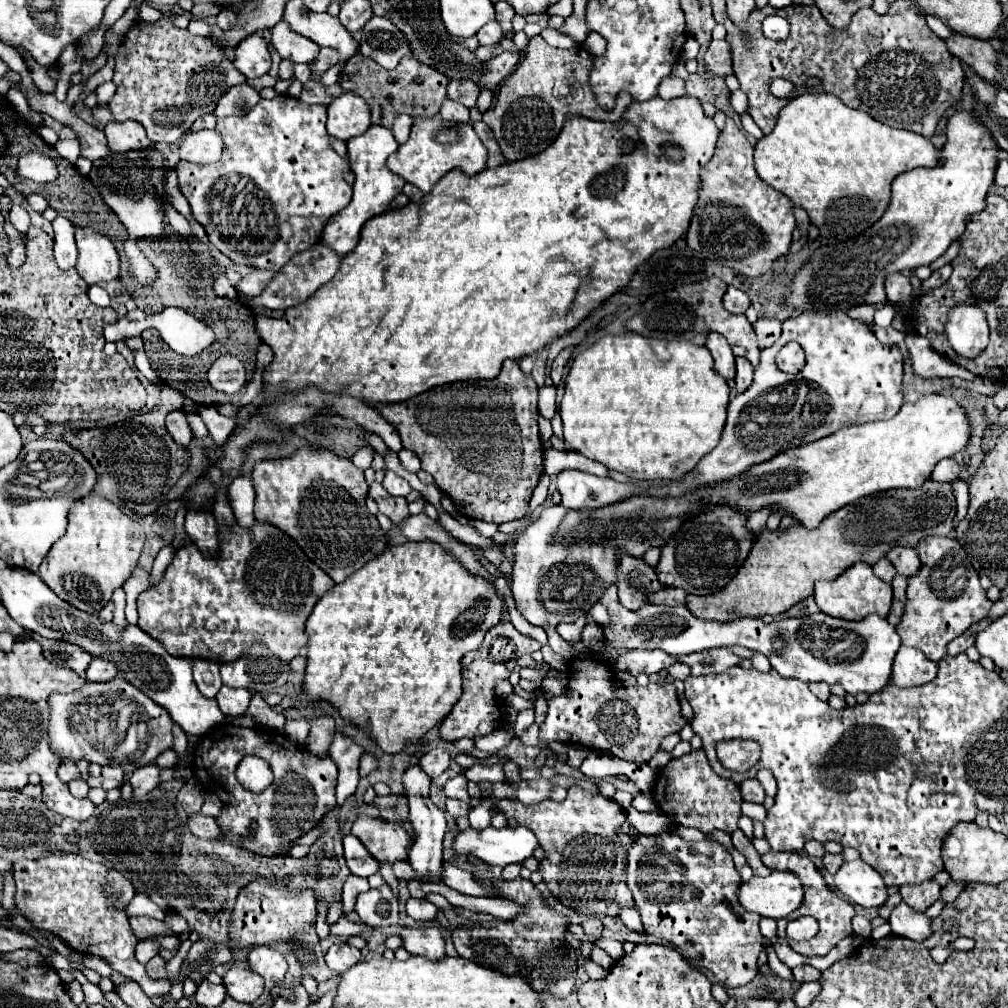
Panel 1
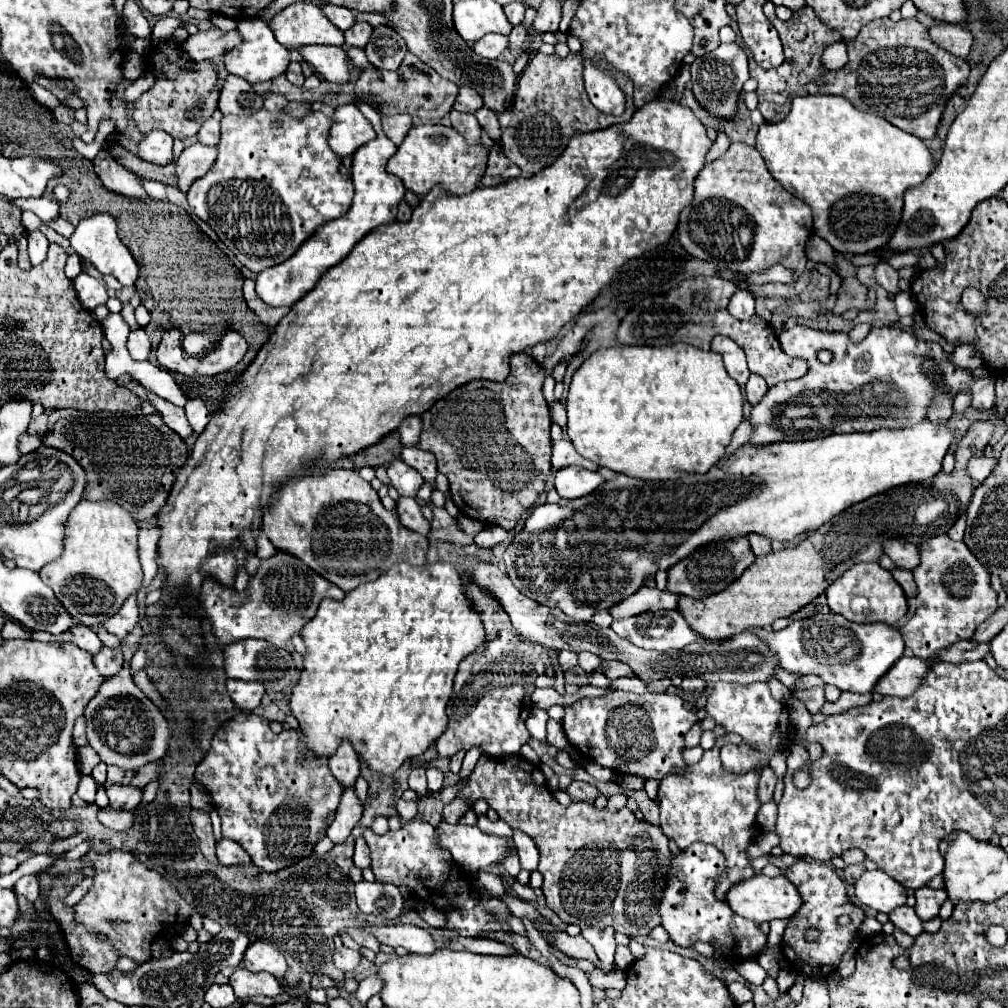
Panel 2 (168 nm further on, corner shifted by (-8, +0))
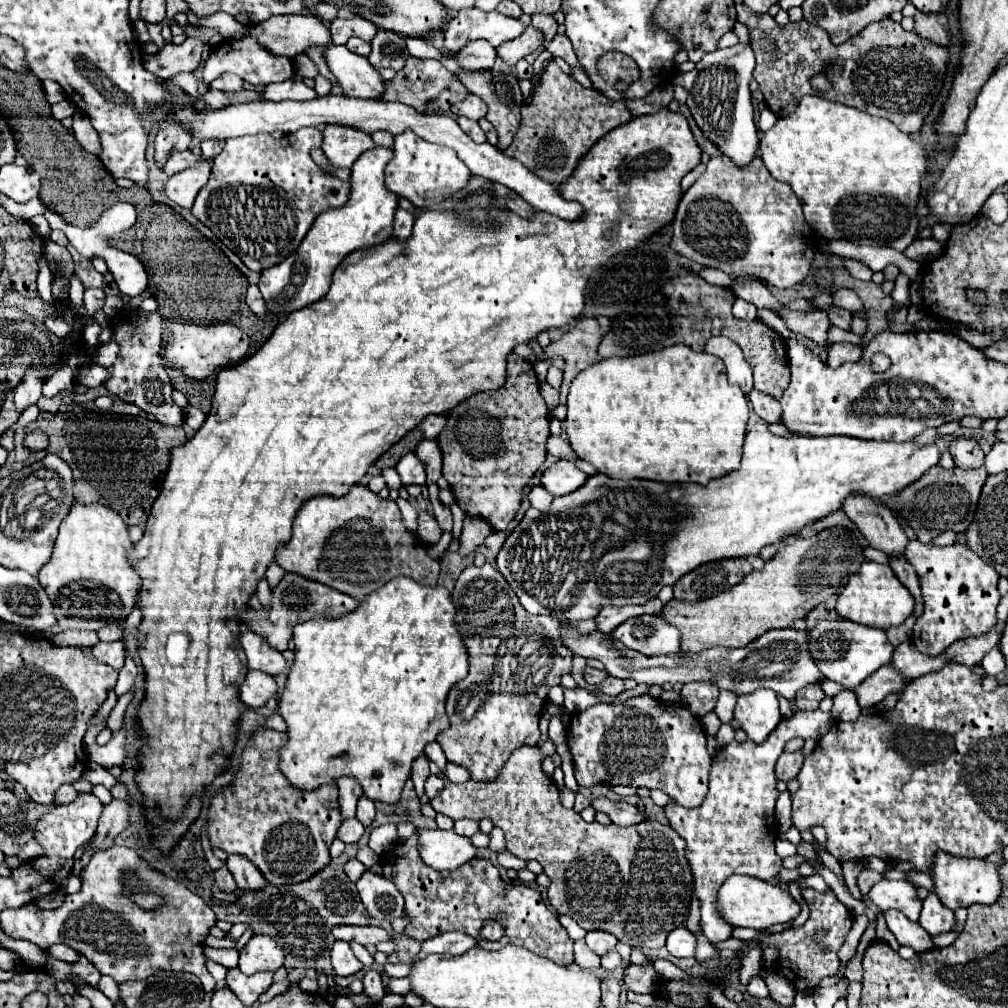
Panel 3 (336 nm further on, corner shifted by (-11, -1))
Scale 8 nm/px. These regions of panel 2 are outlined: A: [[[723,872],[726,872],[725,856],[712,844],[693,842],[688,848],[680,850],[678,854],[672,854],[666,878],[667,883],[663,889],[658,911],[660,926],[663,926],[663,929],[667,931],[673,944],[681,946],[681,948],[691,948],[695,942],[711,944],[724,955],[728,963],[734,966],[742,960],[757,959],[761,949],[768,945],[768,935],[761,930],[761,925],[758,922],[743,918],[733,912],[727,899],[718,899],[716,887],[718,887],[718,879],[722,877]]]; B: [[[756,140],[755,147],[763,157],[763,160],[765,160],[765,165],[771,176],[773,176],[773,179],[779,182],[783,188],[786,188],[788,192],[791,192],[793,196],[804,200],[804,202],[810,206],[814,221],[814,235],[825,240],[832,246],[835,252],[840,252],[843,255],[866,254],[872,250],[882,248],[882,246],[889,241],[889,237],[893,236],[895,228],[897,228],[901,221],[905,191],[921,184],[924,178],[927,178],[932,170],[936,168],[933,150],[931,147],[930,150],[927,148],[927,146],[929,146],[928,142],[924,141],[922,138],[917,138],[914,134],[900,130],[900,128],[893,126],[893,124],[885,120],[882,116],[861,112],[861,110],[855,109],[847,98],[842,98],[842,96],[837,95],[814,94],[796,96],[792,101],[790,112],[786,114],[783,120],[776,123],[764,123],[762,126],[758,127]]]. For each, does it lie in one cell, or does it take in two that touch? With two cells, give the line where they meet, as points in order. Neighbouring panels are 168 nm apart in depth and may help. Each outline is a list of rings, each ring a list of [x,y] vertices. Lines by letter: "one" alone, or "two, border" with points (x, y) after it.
A: one
B: one

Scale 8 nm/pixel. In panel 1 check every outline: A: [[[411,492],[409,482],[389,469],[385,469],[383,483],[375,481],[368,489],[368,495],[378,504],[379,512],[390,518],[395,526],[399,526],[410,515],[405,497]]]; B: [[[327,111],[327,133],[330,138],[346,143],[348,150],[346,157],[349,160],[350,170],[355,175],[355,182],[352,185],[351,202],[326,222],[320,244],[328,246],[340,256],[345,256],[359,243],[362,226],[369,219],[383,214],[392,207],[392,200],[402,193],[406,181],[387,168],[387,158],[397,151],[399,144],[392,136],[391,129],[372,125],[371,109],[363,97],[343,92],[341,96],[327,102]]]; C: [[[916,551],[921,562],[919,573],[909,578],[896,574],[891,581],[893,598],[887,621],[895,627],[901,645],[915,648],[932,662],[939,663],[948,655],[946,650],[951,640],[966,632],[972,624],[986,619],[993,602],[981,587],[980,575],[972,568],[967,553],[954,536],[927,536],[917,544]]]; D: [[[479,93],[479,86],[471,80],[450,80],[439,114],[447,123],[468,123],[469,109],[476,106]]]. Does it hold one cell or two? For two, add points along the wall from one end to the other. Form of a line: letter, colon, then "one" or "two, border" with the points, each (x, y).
A: two, border (382, 483), (382, 486), (393, 496), (404, 497)
B: two, border (372, 125), (364, 132), (350, 137), (345, 142)
C: two, border (908, 578), (903, 611), (898, 623), (894, 626)
D: two, border (446, 98), (459, 101), (468, 109)

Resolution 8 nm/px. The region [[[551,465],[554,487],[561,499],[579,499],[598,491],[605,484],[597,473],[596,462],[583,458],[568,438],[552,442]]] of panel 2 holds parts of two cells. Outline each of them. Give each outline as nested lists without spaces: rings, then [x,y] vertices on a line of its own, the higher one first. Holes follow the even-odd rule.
[[[561,438],[552,442],[551,465],[553,472],[565,467],[576,466],[586,470],[597,471],[599,468],[596,462],[583,458],[575,449],[573,442],[568,438]]]
[[[576,466],[565,467],[553,472],[554,487],[561,499],[579,499],[598,491],[605,484],[597,471]]]

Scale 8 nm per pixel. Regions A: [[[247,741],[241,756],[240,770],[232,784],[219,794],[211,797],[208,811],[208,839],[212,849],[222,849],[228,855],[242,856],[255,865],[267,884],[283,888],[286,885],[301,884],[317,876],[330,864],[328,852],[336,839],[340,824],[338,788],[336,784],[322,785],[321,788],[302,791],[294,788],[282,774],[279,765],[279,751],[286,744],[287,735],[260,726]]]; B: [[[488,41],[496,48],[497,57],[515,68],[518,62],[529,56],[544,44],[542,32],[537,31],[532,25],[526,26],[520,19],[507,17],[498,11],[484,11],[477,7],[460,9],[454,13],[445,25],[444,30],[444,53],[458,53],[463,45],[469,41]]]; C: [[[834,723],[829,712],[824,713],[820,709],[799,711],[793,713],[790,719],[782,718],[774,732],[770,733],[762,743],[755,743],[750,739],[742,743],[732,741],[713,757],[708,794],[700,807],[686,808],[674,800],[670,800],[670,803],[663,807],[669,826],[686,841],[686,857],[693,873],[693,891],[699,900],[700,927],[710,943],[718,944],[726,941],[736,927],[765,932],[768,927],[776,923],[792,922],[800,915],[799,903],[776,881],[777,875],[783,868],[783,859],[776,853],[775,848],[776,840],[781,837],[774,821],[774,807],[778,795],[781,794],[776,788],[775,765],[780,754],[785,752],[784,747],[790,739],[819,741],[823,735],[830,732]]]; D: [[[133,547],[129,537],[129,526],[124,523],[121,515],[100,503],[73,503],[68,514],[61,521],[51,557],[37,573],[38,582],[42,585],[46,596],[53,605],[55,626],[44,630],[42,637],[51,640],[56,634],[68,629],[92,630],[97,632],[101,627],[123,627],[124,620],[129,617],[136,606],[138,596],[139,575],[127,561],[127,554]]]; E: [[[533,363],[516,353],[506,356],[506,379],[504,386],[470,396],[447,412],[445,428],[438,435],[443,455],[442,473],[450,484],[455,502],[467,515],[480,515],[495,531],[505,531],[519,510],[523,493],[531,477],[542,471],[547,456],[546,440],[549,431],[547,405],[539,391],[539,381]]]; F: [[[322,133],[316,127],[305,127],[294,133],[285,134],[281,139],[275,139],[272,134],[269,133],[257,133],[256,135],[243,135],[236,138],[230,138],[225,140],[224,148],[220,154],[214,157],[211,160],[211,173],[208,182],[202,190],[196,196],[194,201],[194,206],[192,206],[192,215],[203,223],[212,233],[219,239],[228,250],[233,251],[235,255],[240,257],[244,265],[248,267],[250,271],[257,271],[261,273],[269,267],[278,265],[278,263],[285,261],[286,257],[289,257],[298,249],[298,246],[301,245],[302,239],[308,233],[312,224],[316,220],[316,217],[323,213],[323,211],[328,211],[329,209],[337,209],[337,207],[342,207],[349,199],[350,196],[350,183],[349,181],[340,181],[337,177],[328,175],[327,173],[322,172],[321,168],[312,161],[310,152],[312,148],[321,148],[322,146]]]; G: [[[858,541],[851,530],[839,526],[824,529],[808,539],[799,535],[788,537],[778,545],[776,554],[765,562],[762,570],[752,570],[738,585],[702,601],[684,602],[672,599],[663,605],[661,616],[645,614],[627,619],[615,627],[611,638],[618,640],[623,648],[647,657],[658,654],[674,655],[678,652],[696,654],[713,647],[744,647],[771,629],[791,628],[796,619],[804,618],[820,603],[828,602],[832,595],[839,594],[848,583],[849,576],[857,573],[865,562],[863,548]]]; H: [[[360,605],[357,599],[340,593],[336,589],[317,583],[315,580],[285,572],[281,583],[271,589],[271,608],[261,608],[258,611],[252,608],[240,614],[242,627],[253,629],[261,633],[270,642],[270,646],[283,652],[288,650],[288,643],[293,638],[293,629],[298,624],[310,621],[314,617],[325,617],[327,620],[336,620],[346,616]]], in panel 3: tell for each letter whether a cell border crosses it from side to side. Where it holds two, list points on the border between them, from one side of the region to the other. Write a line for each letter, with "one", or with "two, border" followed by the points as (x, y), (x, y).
A: one
B: two, border (527, 26), (519, 36), (500, 44), (496, 48)
C: two, border (775, 880), (736, 873), (719, 887), (715, 894), (717, 911), (732, 928)
D: one
E: one
F: one
G: two, border (661, 616), (678, 631), (680, 651)
H: one

